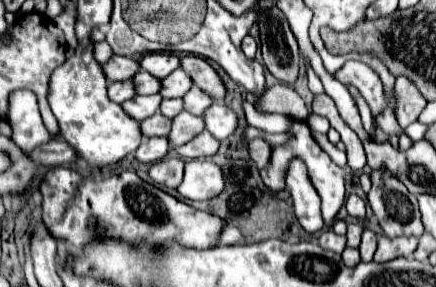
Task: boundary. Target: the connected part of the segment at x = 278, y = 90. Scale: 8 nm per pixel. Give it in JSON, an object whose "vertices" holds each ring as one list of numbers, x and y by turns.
{"vertices":[[289,85,269,87,267,95,263,95,263,99,261,99,259,111,283,113,283,115,289,115,297,121,307,121,307,115,309,115,303,99]]}

